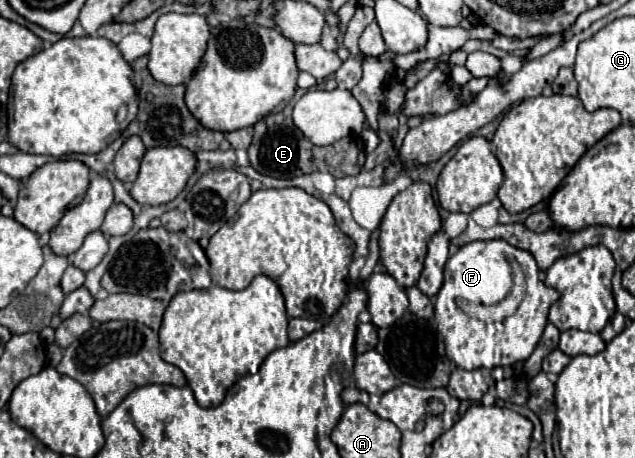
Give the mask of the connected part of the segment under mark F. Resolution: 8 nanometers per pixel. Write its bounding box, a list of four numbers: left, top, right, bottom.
[435,241,559,371]

